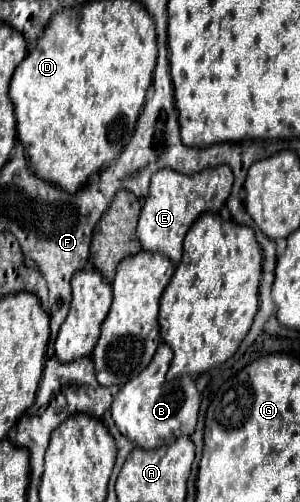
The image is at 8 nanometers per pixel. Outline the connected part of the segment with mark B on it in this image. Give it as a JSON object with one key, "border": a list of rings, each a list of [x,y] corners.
{"border":[[[162,342],[152,362],[138,376],[126,382],[112,402],[112,418],[118,430],[140,448],[154,448],[160,442],[170,442],[178,436],[190,436],[196,428],[200,408],[200,394],[196,390],[196,382],[190,376],[168,380],[166,372],[170,362],[172,350]]]}

